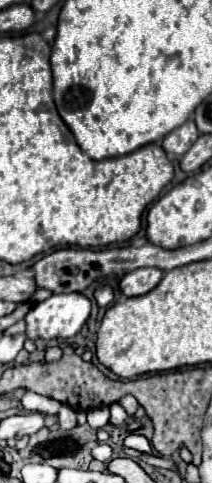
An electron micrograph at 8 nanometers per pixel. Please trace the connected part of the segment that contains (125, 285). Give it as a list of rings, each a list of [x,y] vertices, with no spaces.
[[[137,268],[121,280],[119,288],[125,296],[143,296],[149,290],[153,290],[161,278],[163,278],[163,270],[159,268]]]

